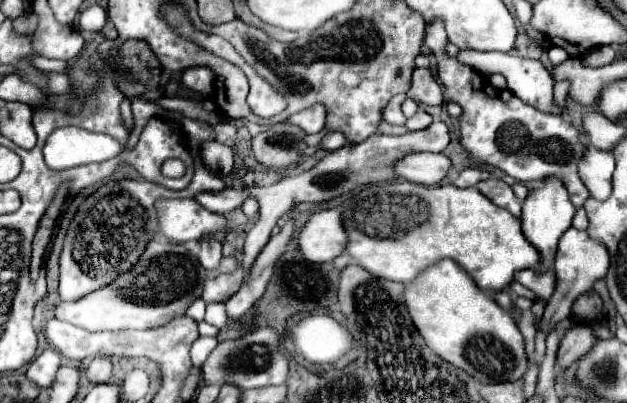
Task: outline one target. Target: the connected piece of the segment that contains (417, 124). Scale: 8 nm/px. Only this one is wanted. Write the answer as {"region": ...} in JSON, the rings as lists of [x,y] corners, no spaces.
{"region":[[[419,110],[413,118],[409,118],[409,120],[407,120],[407,124],[405,124],[405,126],[407,126],[409,130],[413,130],[413,132],[415,132],[415,130],[425,130],[425,128],[429,128],[429,126],[431,126],[431,122],[433,122],[433,116],[429,116],[427,112]]]}

